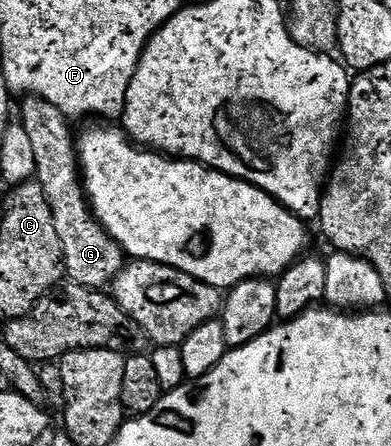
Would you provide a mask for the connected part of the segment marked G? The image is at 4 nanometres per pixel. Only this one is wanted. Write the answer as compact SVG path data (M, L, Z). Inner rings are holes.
M23 95L20 122L28 130L32 151L36 153L36 182L41 185L52 210L52 222L56 222L56 234L60 234L60 246L66 259L64 268L75 281L87 288L101 289L109 285L128 263L123 246L109 235L91 209L87 191L80 175L79 145L76 132L70 129L71 121L48 98Z

